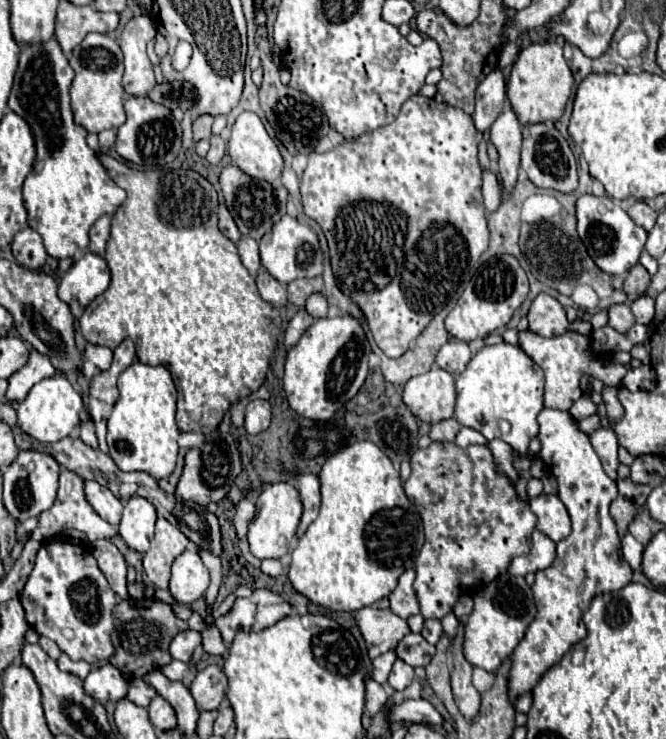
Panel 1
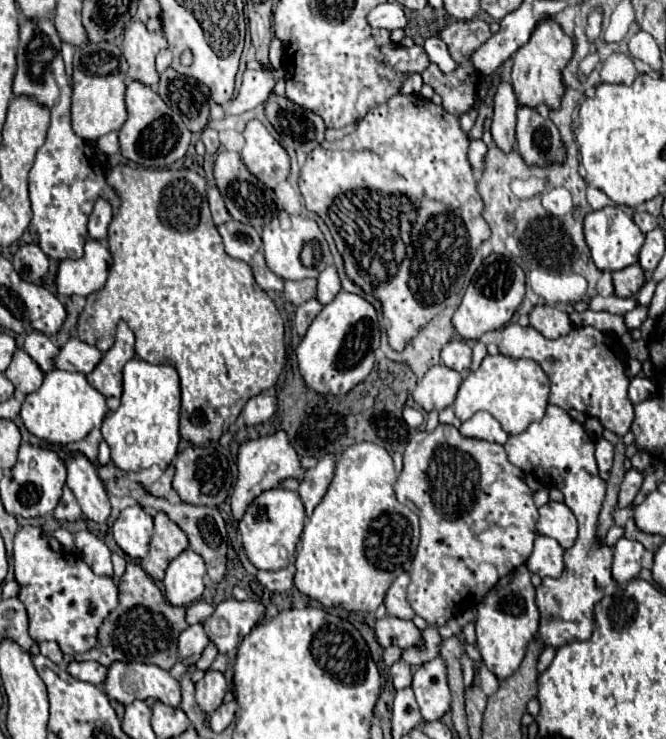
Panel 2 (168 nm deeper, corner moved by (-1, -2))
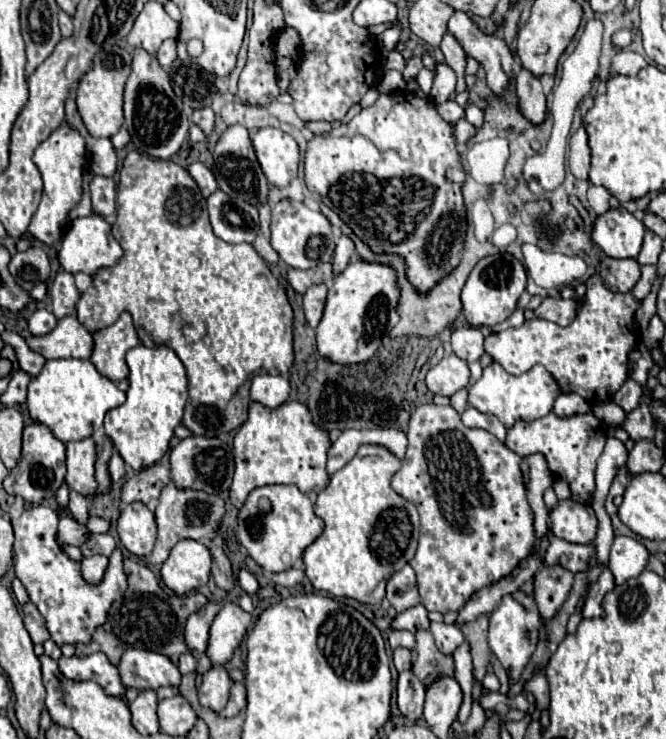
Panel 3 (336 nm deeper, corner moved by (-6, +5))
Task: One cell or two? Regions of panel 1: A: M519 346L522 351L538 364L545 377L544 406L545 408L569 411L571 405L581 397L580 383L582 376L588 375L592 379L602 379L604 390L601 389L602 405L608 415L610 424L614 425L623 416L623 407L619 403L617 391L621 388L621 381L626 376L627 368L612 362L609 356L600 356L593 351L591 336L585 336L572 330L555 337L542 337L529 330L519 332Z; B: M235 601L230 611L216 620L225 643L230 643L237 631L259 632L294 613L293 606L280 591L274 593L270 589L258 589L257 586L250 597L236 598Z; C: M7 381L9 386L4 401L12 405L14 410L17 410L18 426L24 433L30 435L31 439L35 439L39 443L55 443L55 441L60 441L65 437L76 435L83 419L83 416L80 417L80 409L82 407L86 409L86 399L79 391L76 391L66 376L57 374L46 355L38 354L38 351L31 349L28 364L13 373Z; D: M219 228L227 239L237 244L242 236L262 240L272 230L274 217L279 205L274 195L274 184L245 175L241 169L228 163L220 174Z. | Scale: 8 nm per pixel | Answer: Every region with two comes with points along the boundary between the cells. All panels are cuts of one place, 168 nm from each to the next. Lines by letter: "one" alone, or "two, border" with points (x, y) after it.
A: one
B: one
C: two, border (56, 374), (37, 382), (16, 407), (17, 409)
D: two, border (221, 199), (232, 217), (242, 235)

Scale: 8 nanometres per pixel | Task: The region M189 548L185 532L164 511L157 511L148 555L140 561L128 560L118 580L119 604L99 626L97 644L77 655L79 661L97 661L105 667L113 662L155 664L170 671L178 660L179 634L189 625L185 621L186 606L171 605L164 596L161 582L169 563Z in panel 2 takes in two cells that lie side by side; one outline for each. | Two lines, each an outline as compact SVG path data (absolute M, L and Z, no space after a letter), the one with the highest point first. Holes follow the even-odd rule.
M157 511L154 517L154 530L151 536L148 555L139 561L145 573L161 584L169 563L189 548L185 532L172 521L164 511Z
M139 561L126 562L118 585L118 607L99 626L96 646L83 655L77 655L77 659L97 661L108 668L113 662L155 664L170 671L178 660L179 634L189 627L185 621L186 606L171 605L165 598L161 585L145 573Z

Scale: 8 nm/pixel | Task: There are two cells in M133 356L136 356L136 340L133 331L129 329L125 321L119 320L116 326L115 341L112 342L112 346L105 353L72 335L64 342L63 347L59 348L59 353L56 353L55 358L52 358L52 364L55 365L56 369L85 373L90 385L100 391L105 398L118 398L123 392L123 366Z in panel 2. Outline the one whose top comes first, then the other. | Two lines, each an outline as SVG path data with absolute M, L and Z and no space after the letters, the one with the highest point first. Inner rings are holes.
M125 321L116 326L115 341L108 348L91 373L86 374L87 381L94 389L109 397L120 397L123 392L123 366L136 356L136 340L133 331Z
M72 335L64 342L63 347L59 348L55 358L52 358L52 364L56 369L88 374L95 369L100 357L103 357L103 352Z

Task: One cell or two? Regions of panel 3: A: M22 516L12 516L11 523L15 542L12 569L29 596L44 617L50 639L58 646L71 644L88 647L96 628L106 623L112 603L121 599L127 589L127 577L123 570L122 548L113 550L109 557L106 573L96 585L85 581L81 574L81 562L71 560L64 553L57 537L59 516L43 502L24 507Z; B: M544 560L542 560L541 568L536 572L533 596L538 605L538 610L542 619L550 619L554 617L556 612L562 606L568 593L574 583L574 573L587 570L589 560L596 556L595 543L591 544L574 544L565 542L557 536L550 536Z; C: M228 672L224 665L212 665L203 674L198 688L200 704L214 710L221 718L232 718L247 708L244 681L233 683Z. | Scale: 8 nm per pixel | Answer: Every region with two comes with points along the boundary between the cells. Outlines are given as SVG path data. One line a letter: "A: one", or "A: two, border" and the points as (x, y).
A: one
B: two, border (542, 566), (558, 564), (573, 573)
C: two, border (233, 683), (225, 705), (217, 713)

